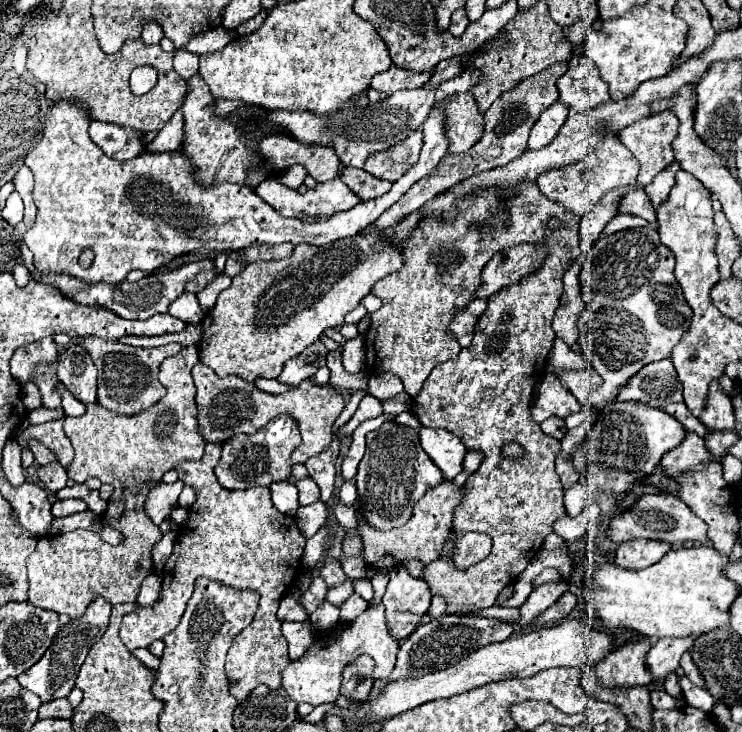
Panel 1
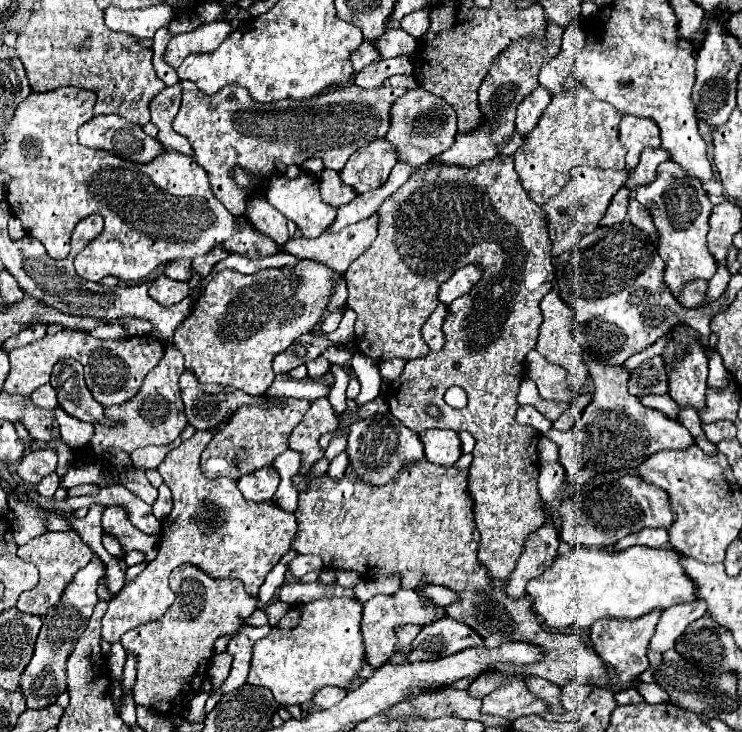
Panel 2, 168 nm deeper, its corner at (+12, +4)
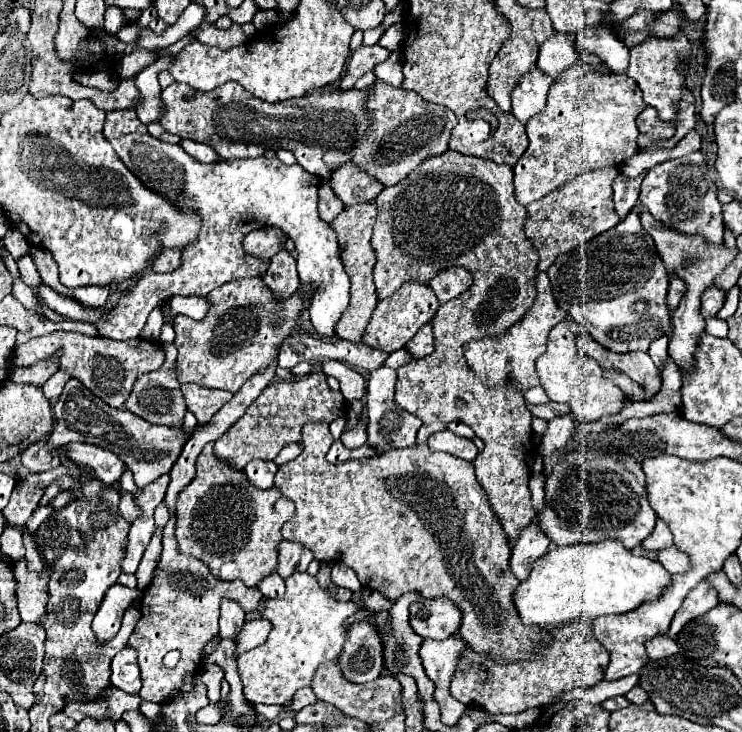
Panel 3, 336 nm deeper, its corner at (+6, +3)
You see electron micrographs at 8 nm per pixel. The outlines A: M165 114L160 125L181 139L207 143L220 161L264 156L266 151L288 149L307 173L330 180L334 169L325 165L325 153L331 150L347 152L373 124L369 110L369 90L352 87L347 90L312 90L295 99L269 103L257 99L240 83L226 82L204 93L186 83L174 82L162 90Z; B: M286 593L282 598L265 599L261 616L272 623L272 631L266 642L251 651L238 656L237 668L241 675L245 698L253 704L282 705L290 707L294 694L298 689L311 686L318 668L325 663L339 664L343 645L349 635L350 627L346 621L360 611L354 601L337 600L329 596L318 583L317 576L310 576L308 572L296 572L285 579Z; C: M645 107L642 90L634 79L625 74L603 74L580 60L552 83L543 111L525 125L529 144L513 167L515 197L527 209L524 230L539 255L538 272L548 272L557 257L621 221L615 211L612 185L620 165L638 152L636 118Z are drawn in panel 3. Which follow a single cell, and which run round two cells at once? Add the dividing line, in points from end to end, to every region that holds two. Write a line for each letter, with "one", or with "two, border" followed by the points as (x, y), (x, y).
A: one
B: one
C: two, border (618, 168), (616, 166), (606, 166), (582, 172), (526, 206)

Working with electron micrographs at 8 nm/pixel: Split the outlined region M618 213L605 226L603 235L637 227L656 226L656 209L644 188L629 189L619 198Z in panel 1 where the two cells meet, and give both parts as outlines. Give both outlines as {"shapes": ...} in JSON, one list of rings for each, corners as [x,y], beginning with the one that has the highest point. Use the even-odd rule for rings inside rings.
{"shapes":[[[[644,188],[629,189],[628,192],[619,198],[617,208],[618,213],[641,216],[650,223],[650,226],[656,226],[656,209],[652,205],[652,200],[648,197],[648,193],[645,192]]],[[[617,213],[610,222],[605,226],[603,235],[609,236],[609,234],[614,234],[615,232],[634,229],[637,227],[649,227],[650,223],[645,218],[641,216],[636,216],[635,214],[622,214]]]]}

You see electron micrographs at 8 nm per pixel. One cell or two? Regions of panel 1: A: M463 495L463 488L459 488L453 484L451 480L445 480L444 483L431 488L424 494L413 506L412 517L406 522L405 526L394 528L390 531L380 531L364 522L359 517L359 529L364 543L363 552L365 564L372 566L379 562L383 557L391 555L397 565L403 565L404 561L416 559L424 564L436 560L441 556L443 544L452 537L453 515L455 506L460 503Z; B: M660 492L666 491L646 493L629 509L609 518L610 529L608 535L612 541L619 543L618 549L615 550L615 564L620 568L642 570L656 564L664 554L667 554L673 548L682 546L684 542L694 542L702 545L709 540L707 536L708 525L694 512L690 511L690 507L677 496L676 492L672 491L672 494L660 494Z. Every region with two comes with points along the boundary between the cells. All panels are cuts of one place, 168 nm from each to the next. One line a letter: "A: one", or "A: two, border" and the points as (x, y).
A: one
B: two, border (619, 543), (632, 538), (645, 538), (664, 541), (673, 547)

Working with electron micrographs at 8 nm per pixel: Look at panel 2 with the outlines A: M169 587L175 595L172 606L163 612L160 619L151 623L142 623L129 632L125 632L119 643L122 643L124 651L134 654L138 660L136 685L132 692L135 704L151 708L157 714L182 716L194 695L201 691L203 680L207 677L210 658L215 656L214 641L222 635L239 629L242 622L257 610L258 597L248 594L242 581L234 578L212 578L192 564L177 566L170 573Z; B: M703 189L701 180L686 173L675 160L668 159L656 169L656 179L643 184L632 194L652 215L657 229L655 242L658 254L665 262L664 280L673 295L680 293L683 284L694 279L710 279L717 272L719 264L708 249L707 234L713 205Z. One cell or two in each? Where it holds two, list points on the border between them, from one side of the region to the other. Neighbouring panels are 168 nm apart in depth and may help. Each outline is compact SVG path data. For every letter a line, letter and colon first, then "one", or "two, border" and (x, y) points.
A: one
B: one

